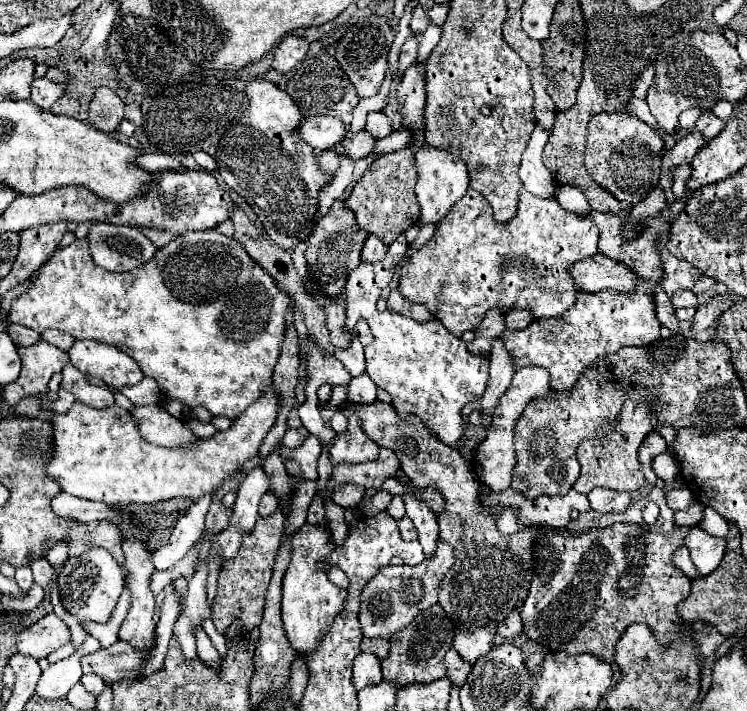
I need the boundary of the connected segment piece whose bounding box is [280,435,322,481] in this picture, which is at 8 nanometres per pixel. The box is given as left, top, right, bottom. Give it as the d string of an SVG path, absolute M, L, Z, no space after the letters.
M308 435L308 439L304 441L302 447L298 447L298 449L280 447L280 451L282 451L282 457L284 457L284 459L296 459L296 461L300 463L302 479L304 479L304 481L316 481L316 479L318 479L316 463L318 463L318 457L320 457L320 453L322 453L322 447L320 447L318 437Z

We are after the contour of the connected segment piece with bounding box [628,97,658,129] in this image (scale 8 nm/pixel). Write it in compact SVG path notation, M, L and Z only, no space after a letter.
M632 97L630 99L630 105L628 105L628 111L630 113L634 113L636 117L640 117L642 121L646 121L650 127L654 127L654 129L658 129L654 123L656 123L656 119L652 117L652 113L648 111L648 105L642 101L642 99L636 99L636 97Z

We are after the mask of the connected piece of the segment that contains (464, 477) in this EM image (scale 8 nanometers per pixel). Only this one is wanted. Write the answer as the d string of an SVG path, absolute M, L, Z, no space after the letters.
M374 401L370 405L350 405L342 411L348 415L358 415L362 419L364 433L376 441L378 447L388 447L396 451L402 471L410 477L412 485L418 489L434 487L444 499L444 509L436 515L440 525L440 541L454 547L456 563L444 577L440 585L440 605L454 623L454 643L452 647L466 661L476 661L486 655L494 645L496 627L510 615L512 609L522 607L532 579L532 543L540 539L540 533L554 529L548 525L530 525L524 531L504 535L498 531L494 519L478 503L480 481L472 471L472 465L454 447L438 443L430 431L410 415L406 421L398 417L392 405Z

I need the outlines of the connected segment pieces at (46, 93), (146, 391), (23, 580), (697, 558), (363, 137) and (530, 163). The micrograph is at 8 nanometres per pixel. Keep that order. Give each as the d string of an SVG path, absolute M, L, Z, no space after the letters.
M46 77L42 79L34 79L32 83L32 95L30 99L44 111L48 111L52 107L54 101L58 101L66 91L66 85L64 83L54 83Z
M144 377L140 383L132 385L132 387L122 387L122 389L114 389L116 393L126 395L134 405L148 405L148 403L158 403L160 399L160 391L154 379Z
M29 566L18 567L15 572L15 580L23 590L29 590L34 583L32 570Z
M694 527L694 531L688 533L686 537L686 547L690 551L690 557L700 573L700 577L710 575L722 561L724 551L726 551L726 539L712 537L700 527Z
M360 131L360 133L356 133L354 137L344 137L342 139L342 143L338 143L338 147L332 147L332 151L336 153L336 155L346 155L346 157L350 157L350 159L362 159L362 157L366 157L370 151L372 151L372 147L374 147L374 137L370 135L370 133L366 133L366 131Z
M536 125L528 147L520 161L520 177L524 187L534 195L554 195L556 181L542 163L542 149L548 143L548 133Z

